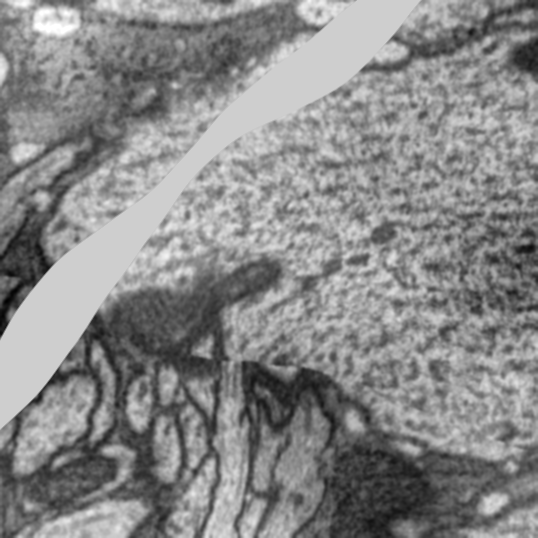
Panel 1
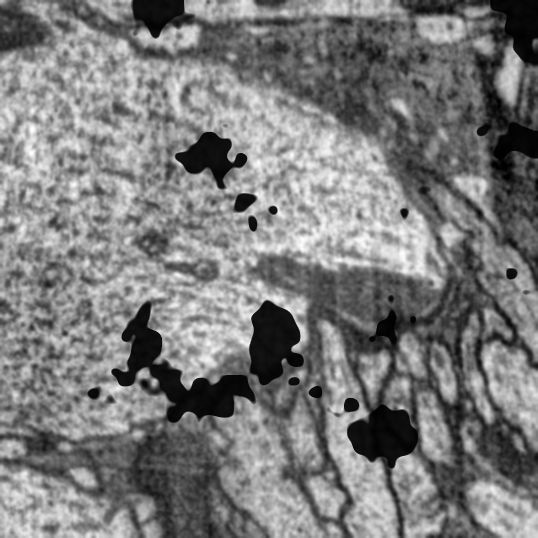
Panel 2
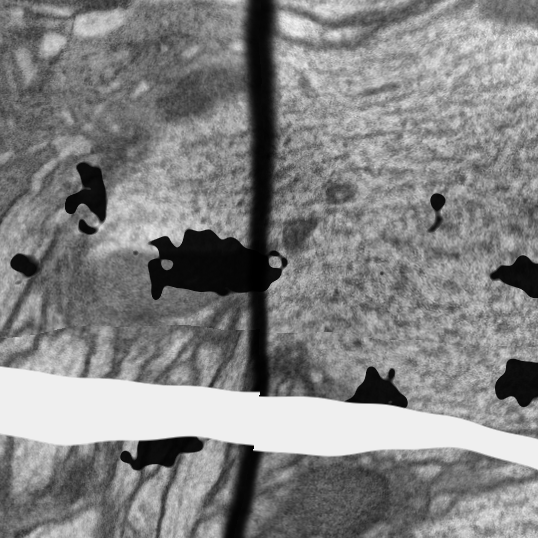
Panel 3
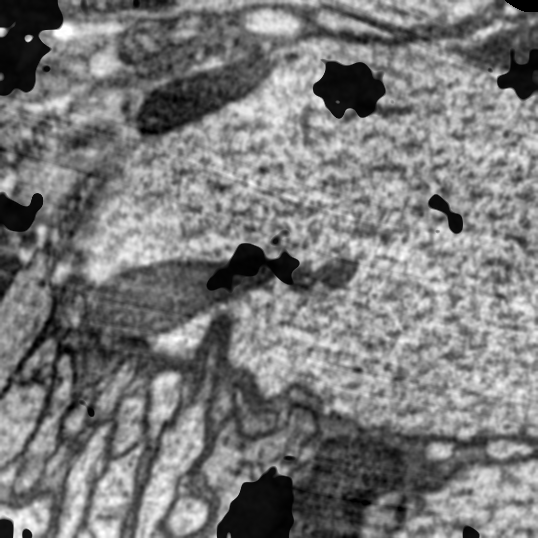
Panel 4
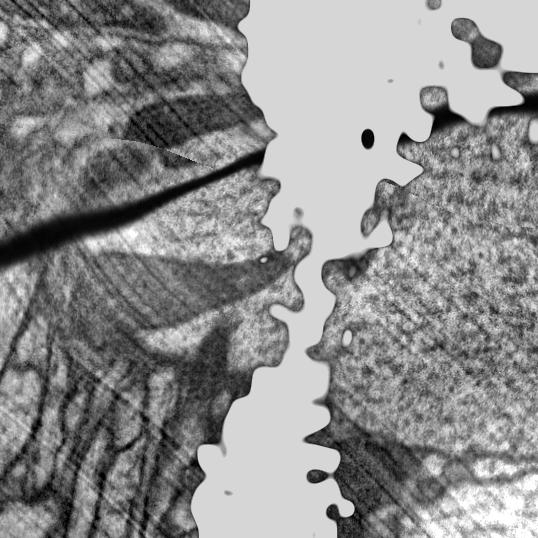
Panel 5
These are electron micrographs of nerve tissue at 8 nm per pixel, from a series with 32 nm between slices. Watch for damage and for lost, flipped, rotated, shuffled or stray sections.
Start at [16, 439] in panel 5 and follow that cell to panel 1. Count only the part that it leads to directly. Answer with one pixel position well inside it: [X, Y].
[57, 419]

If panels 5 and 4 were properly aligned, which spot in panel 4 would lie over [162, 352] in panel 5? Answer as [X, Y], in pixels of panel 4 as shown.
[166, 357]

